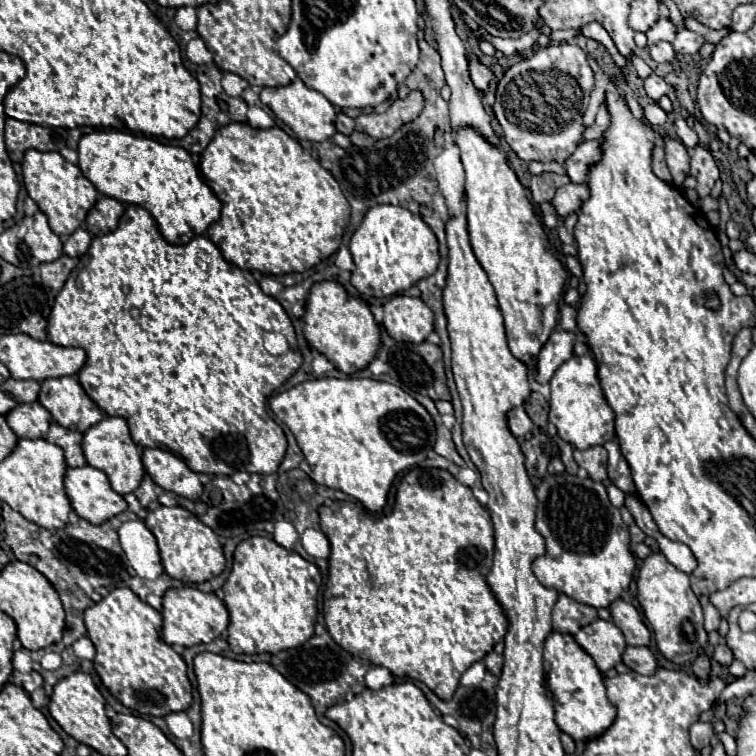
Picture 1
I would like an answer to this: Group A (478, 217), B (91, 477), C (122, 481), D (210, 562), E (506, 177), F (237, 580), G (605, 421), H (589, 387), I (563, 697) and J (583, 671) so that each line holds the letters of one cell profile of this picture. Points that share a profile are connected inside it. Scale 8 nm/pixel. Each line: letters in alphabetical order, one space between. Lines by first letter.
A E
B
C
D
F
G H
I J

